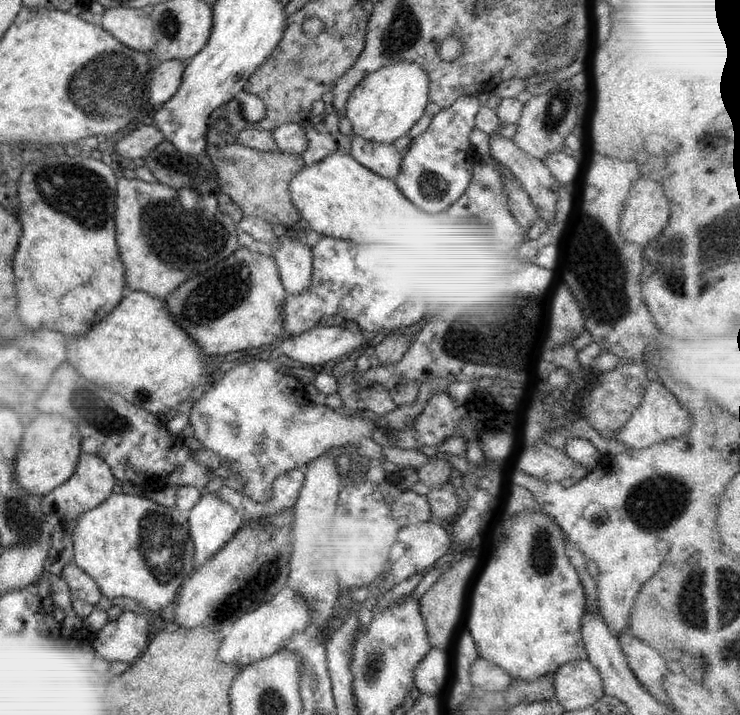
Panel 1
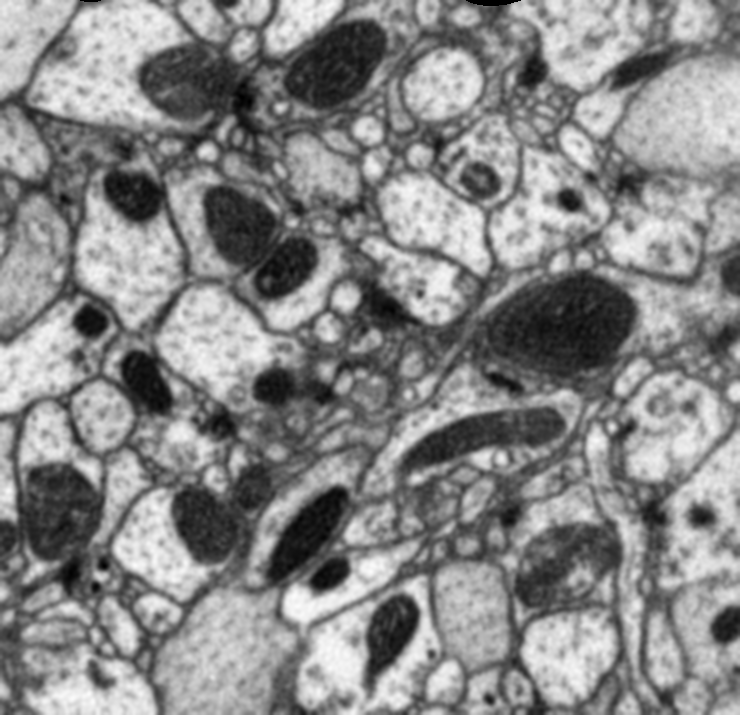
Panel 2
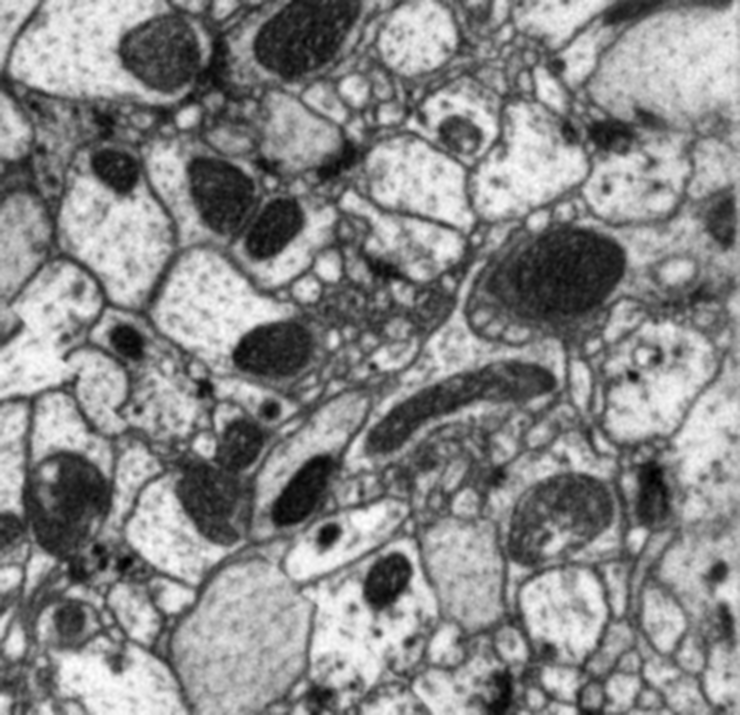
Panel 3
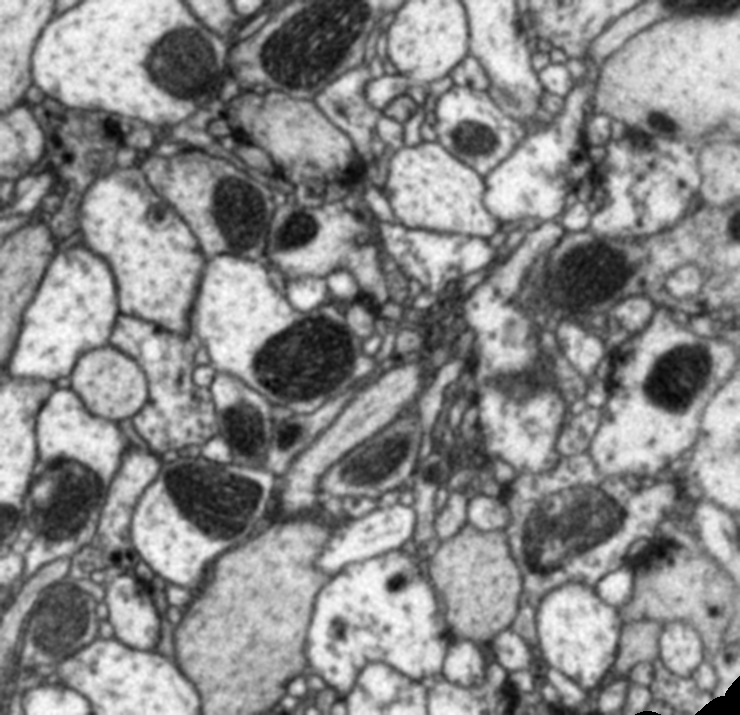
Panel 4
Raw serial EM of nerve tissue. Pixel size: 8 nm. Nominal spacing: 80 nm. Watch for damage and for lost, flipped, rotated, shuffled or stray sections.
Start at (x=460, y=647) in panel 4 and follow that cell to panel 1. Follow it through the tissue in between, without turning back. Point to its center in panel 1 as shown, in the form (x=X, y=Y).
(x=433, y=674)

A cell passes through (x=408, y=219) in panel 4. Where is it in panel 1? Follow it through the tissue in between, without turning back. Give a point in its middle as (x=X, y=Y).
(x=338, y=198)

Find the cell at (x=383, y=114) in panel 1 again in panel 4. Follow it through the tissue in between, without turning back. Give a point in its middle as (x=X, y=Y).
(x=428, y=35)

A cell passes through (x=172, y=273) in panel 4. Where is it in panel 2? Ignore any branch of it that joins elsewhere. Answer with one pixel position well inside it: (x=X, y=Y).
(x=125, y=250)

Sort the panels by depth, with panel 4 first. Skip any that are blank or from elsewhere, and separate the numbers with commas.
4, 3, 2, 1

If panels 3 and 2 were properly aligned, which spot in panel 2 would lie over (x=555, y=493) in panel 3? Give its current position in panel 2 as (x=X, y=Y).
(x=565, y=540)

